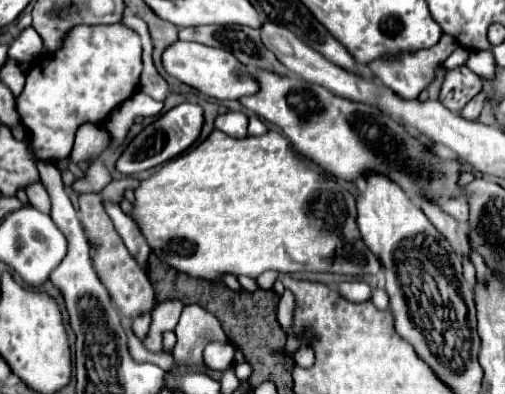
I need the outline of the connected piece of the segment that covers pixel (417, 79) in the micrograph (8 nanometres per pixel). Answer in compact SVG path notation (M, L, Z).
M441 35L437 45L409 53L405 61L373 61L369 67L383 85L401 93L401 97L417 97L433 81L435 67L441 65L457 47L457 39Z

